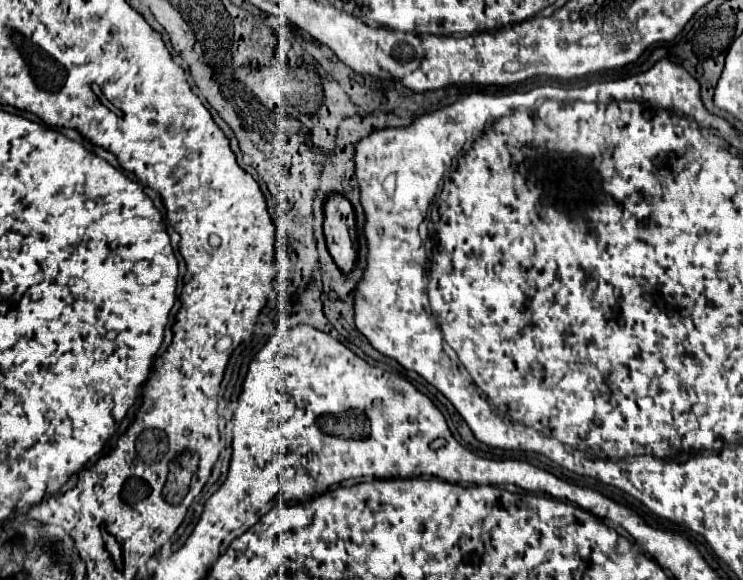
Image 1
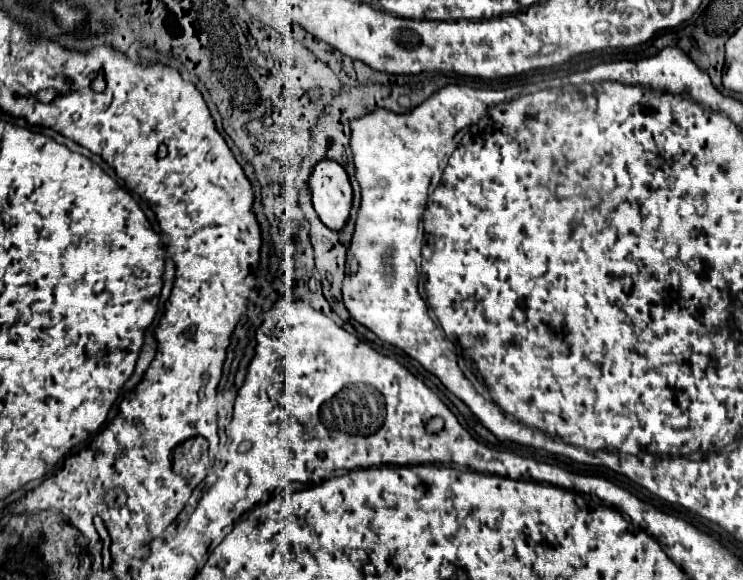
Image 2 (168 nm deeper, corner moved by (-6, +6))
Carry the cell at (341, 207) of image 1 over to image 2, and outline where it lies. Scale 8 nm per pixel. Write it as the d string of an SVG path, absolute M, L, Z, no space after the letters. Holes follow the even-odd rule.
M320 161L308 179L312 205L328 227L344 227L352 207L352 187L344 167L336 161Z

